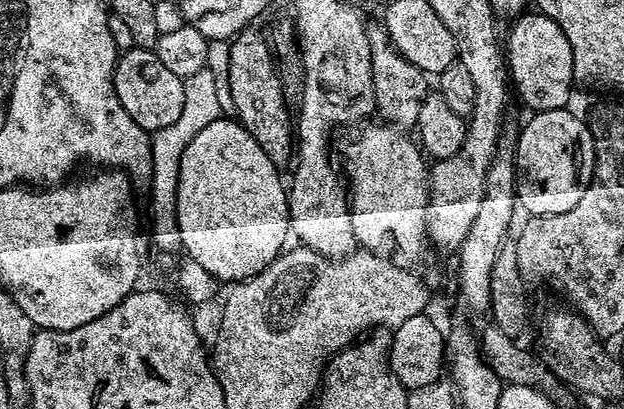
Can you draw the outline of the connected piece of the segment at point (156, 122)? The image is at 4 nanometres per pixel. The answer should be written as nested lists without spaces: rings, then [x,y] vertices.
[[[129,46],[129,51],[119,56],[116,70],[112,72],[112,84],[120,104],[130,113],[132,120],[149,133],[175,128],[182,117],[184,104],[184,79],[170,73],[156,56],[155,50]]]

